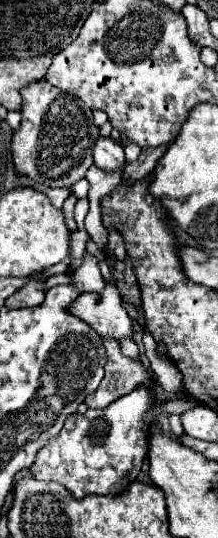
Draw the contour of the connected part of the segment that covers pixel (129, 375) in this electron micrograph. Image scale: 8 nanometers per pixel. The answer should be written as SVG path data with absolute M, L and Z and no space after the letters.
M102 336L104 348L106 348L106 376L102 380L102 384L98 386L96 392L92 392L90 396L86 396L86 404L88 408L96 408L96 406L108 406L110 402L130 394L134 390L134 386L154 386L154 378L152 374L144 368L144 364L140 360L132 360L122 356L120 352L120 344L114 338L106 338Z

